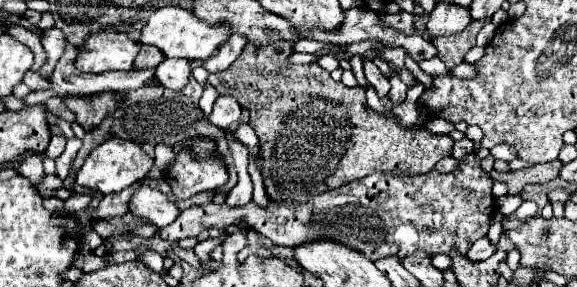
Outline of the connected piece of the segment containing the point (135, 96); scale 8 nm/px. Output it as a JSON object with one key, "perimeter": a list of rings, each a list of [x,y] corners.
{"perimeter":[[[146,84],[138,90],[124,90],[120,94],[122,94],[122,100],[120,100],[118,108],[112,114],[108,114],[100,126],[96,126],[90,134],[84,136],[84,144],[78,152],[84,152],[84,154],[92,152],[92,148],[102,144],[104,140],[108,140],[110,134],[116,134],[122,140],[132,140],[140,146],[156,146],[160,142],[172,146],[178,140],[186,140],[186,138],[194,138],[198,134],[204,134],[204,136],[212,136],[215,139],[218,155],[222,157],[221,159],[229,173],[227,184],[216,190],[227,194],[237,184],[238,176],[228,144],[225,141],[225,132],[212,126],[208,120],[204,120],[202,110],[196,104],[188,104],[188,100],[184,98],[182,92],[176,94],[176,92],[168,92],[160,86],[148,86]]]}

